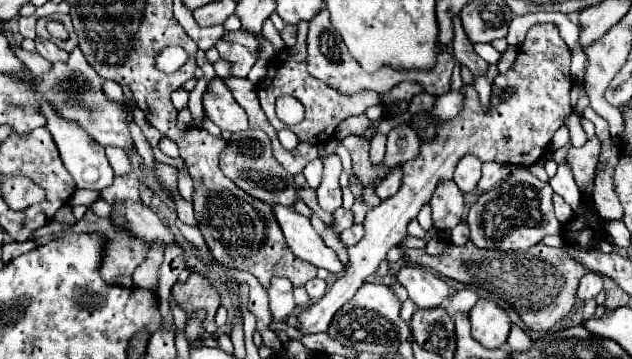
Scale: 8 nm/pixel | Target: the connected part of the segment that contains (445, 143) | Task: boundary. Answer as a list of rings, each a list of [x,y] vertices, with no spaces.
[[[534,24],[528,30],[512,68],[504,76],[494,78],[492,110],[488,114],[482,112],[474,86],[462,88],[466,96],[462,112],[454,120],[438,126],[436,138],[428,144],[420,144],[420,154],[402,166],[402,188],[396,196],[384,200],[378,208],[372,208],[366,214],[364,238],[348,248],[350,266],[318,302],[300,312],[296,330],[300,334],[318,334],[328,330],[332,316],[342,308],[342,304],[352,300],[356,290],[376,272],[378,264],[386,258],[386,252],[406,238],[408,222],[418,216],[424,204],[430,202],[436,184],[442,180],[452,180],[454,168],[462,156],[472,154],[482,162],[516,166],[532,166],[538,162],[548,152],[554,132],[572,112],[570,88],[570,50],[560,38],[558,28],[554,24]]]

